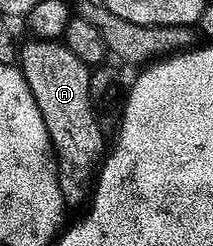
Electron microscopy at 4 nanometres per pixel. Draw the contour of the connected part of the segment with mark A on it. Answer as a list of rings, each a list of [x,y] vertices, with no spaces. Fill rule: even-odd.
[[[35,38],[18,45],[17,64],[23,73],[29,90],[33,90],[33,98],[37,102],[37,110],[41,110],[41,118],[45,118],[45,130],[51,135],[51,149],[55,152],[55,162],[59,165],[59,185],[64,201],[68,205],[82,205],[88,199],[97,165],[105,155],[105,140],[103,144],[103,128],[95,117],[96,105],[89,94],[89,78],[91,68],[69,48],[67,43],[59,40]]]

